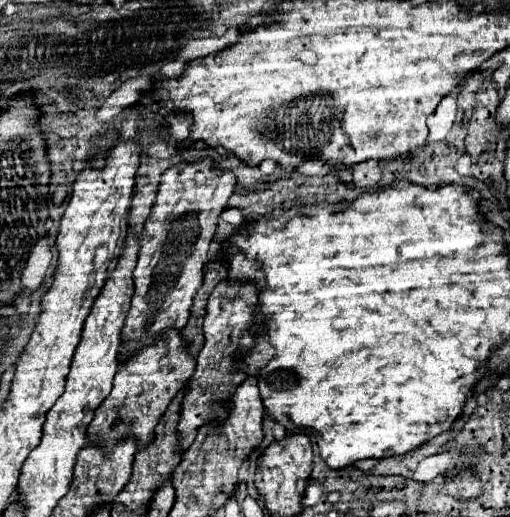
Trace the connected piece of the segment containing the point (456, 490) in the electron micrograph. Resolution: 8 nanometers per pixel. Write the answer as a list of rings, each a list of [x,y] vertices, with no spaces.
[[[463,470],[447,482],[443,492],[457,500],[473,500],[483,494],[483,484],[477,474],[473,474],[473,470]]]

